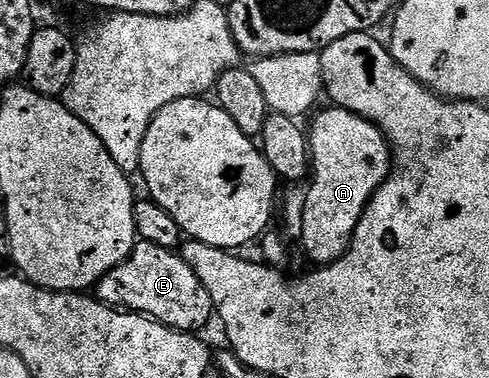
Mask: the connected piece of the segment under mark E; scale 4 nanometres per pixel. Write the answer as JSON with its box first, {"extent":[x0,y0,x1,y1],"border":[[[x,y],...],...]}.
{"extent":[94,240,214,333],"border":[[[143,240],[136,244],[132,254],[123,263],[114,267],[114,271],[110,271],[94,286],[94,296],[103,305],[111,305],[114,309],[122,309],[129,313],[143,313],[144,316],[153,317],[155,321],[182,333],[200,331],[200,328],[214,317],[210,291],[202,287],[198,275],[194,275],[191,267],[180,258],[179,252],[163,249]]]}

